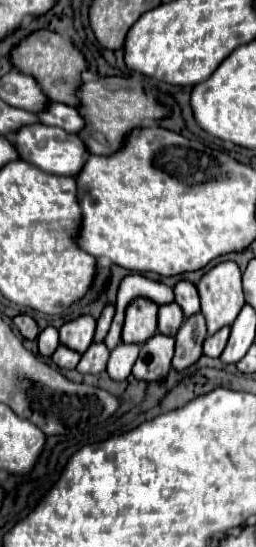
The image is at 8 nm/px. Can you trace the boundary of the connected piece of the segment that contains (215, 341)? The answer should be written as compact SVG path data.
M220 329L220 333L208 337L204 341L204 355L208 355L208 357L220 357L222 351L224 351L224 347L226 347L228 337L230 337L230 329Z

